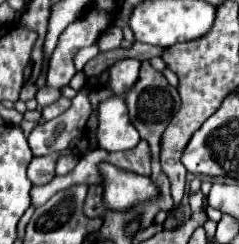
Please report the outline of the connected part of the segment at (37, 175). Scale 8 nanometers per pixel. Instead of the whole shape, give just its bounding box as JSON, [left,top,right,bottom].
[28,153,62,185]

